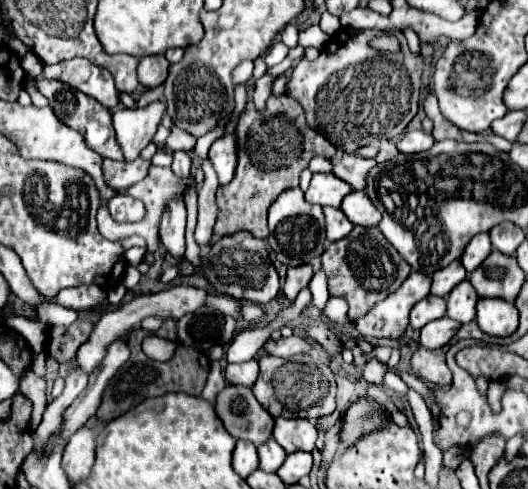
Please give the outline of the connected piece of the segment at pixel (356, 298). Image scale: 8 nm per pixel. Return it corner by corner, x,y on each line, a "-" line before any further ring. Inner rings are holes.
354,226
350,236
332,242
322,254
322,270
328,276
330,296
340,296
350,304
350,320
356,322
372,306
384,300
388,294
396,292
408,278
410,264
396,252
396,248
382,236
380,228

